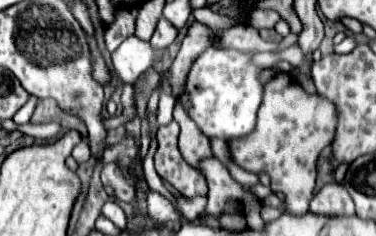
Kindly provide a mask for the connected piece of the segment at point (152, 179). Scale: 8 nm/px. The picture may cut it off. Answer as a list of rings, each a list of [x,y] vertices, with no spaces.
[[[151,139],[150,146],[146,157],[143,159],[143,173],[145,180],[150,189],[159,192],[161,195],[169,199],[178,212],[176,198],[170,193],[165,182],[158,176],[154,166],[154,155],[158,147],[156,139]]]

